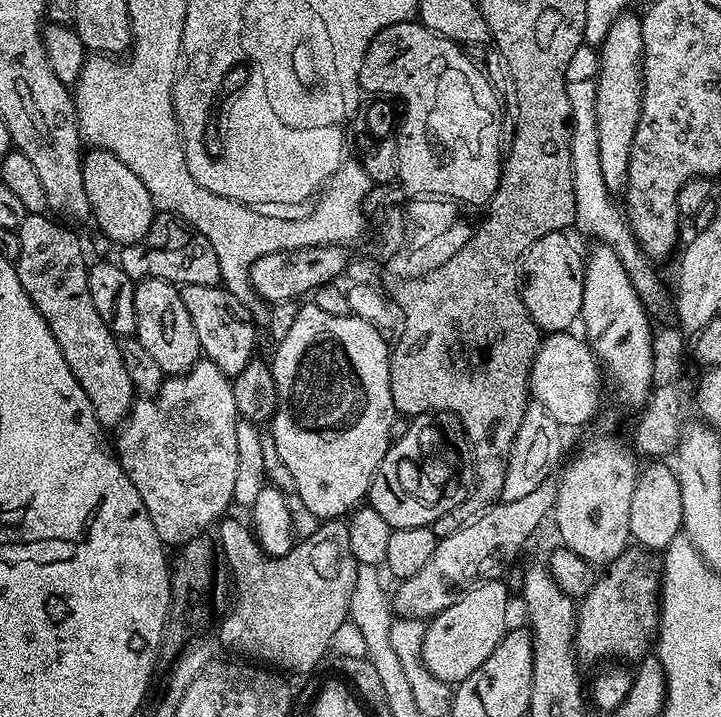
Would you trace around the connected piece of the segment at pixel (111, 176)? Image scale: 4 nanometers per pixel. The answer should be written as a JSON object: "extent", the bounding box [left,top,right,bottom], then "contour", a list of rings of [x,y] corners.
{"extent":[82,148,158,246],"contour":[[[92,148],[82,156],[82,182],[86,186],[86,198],[90,198],[92,207],[91,219],[101,233],[107,236],[113,245],[123,246],[138,242],[150,230],[152,220],[158,211],[152,205],[150,190],[142,186],[142,178],[138,178],[113,152],[105,148]]]}

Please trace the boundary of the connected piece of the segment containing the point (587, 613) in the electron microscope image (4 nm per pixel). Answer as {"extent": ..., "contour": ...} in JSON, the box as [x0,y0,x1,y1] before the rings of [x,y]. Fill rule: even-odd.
{"extent":[576,546,662,665],"contour":[[[639,546],[629,547],[627,550],[619,553],[615,560],[607,561],[605,572],[601,571],[597,575],[594,586],[586,595],[579,601],[576,610],[576,660],[581,665],[584,664],[596,664],[599,660],[612,660],[616,662],[622,662],[618,660],[632,660],[631,662],[639,662],[649,655],[650,649],[653,647],[656,639],[656,634],[660,626],[660,581],[662,579],[662,560],[655,551],[645,550]]]}

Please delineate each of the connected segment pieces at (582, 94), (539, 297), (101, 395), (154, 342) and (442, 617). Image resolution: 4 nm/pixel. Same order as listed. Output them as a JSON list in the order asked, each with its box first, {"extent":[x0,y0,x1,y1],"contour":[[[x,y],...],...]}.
[{"extent":[567,78,666,320],"contour":[[[591,78],[571,79],[567,86],[567,97],[570,101],[572,134],[571,134],[571,178],[574,182],[575,195],[575,229],[594,236],[601,243],[613,247],[615,256],[630,277],[632,289],[638,294],[641,307],[651,319],[660,320],[664,316],[666,288],[660,280],[655,265],[641,251],[632,229],[625,222],[623,213],[613,202],[613,195],[606,190],[602,177],[602,166],[598,159],[597,128],[597,88]]]},{"extent":[520,232,585,333],"contour":[[[547,232],[525,250],[520,296],[541,333],[569,331],[573,327],[571,324],[581,319],[584,310],[584,261],[585,257],[580,256],[564,232]]]},{"extent":[14,214,134,430],"contour":[[[29,214],[18,231],[22,242],[22,254],[18,254],[14,263],[18,278],[22,282],[22,290],[26,290],[30,302],[34,302],[46,326],[50,326],[50,334],[54,334],[54,342],[58,342],[58,350],[62,350],[66,366],[70,366],[74,378],[78,378],[82,390],[86,390],[86,398],[90,398],[90,406],[94,406],[98,422],[105,430],[115,429],[123,424],[129,410],[132,409],[134,389],[130,382],[130,374],[126,374],[126,362],[122,362],[120,341],[113,336],[106,322],[102,322],[102,314],[98,314],[97,308],[94,307],[94,298],[90,298],[89,265],[84,264],[84,248],[80,245],[79,238],[72,233],[75,231],[71,227],[65,226],[59,219],[48,214]]]},{"extent":[134,278,202,377],"contour":[[[147,278],[139,281],[134,294],[134,314],[138,314],[136,323],[136,339],[146,346],[146,350],[157,360],[158,366],[162,366],[165,377],[180,376],[190,371],[192,367],[202,358],[198,334],[194,334],[194,322],[190,322],[190,314],[180,297],[180,289],[175,284],[165,280],[149,280]]]},{"extent":[422,579,509,686],"contour":[[[503,579],[485,580],[477,584],[469,592],[458,597],[446,610],[427,621],[422,642],[422,658],[426,670],[434,674],[434,678],[445,680],[450,686],[455,686],[464,680],[502,642],[505,632],[509,631],[508,624],[508,588]]]}]

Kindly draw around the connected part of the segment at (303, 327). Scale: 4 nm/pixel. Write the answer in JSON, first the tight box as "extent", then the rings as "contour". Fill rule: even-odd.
{"extent":[270,302,398,522],"contour":[[[308,302],[305,308],[303,306],[297,307],[294,326],[290,326],[286,338],[282,338],[275,345],[276,353],[273,354],[272,360],[270,359],[272,377],[276,380],[276,412],[270,421],[270,431],[278,448],[279,457],[282,458],[283,462],[286,462],[287,469],[291,471],[291,475],[295,479],[298,496],[303,505],[320,522],[347,517],[367,497],[374,474],[378,470],[382,458],[388,453],[394,439],[392,419],[397,419],[398,413],[390,394],[390,366],[388,365],[390,344],[389,341],[388,344],[384,341],[384,336],[385,333],[381,329],[362,318],[351,314],[346,316],[326,314],[326,310],[318,310],[315,302]]]}

